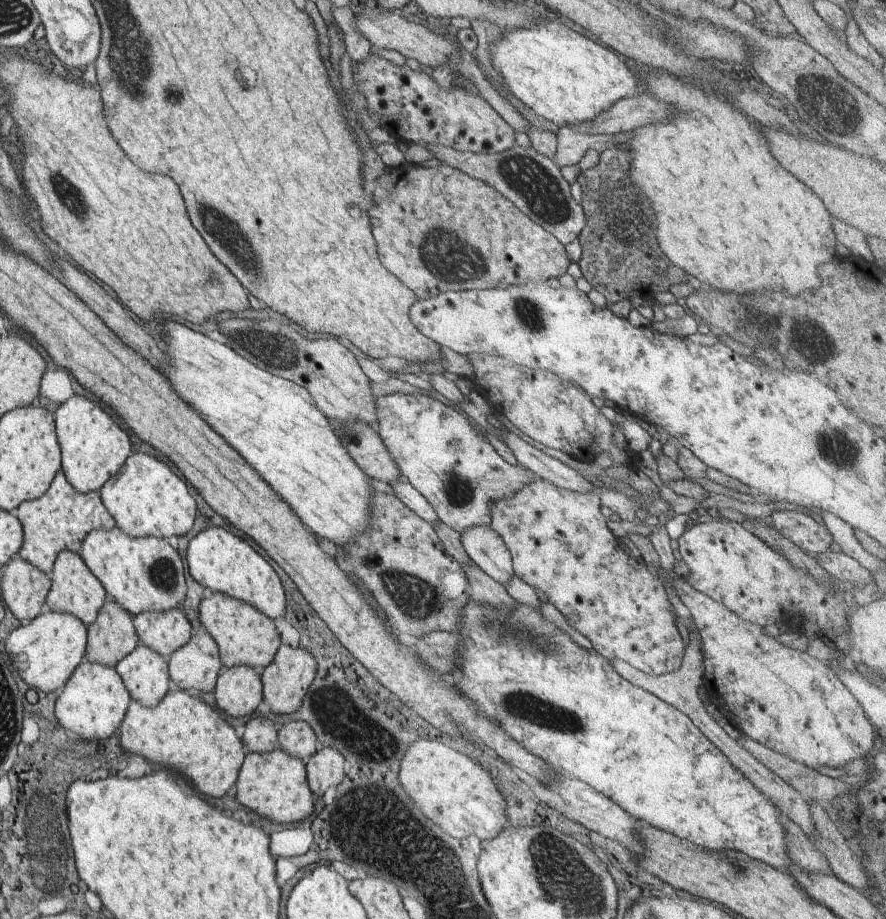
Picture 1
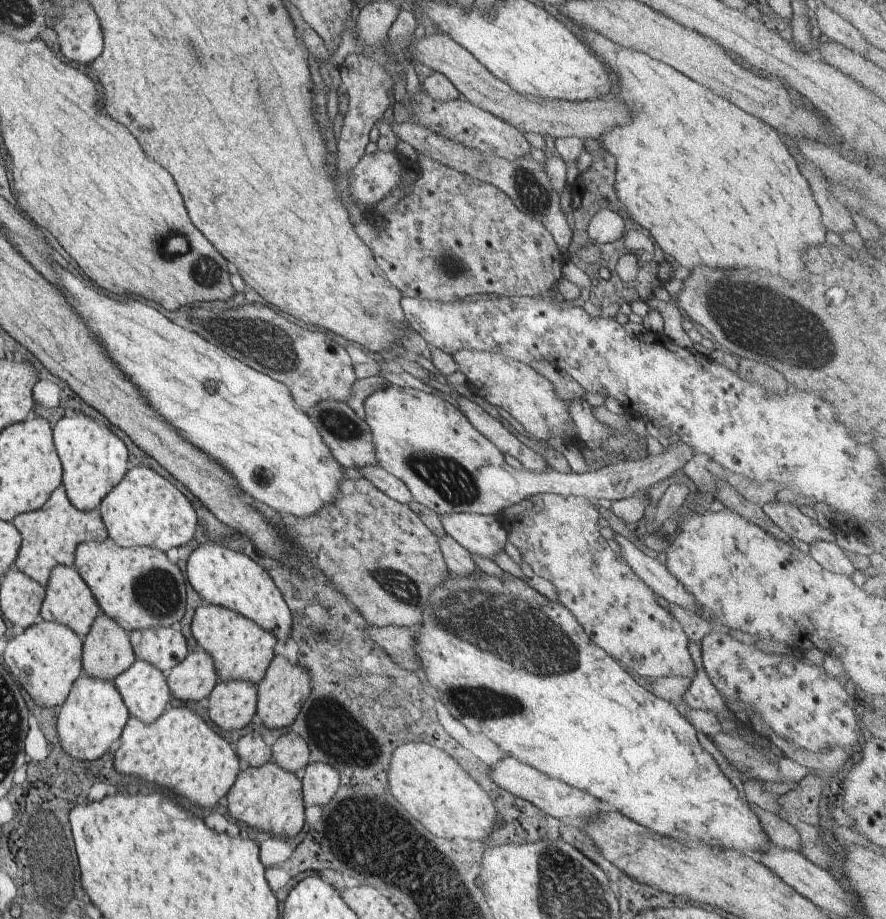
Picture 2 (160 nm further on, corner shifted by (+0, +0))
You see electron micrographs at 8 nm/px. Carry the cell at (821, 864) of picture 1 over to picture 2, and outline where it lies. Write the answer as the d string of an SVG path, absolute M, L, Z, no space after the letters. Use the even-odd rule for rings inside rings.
M752 805L752 812L758 816L771 843L778 848L788 848L794 852L802 850L802 838L800 838L798 830L788 820L784 820L777 813L763 810L754 805Z

